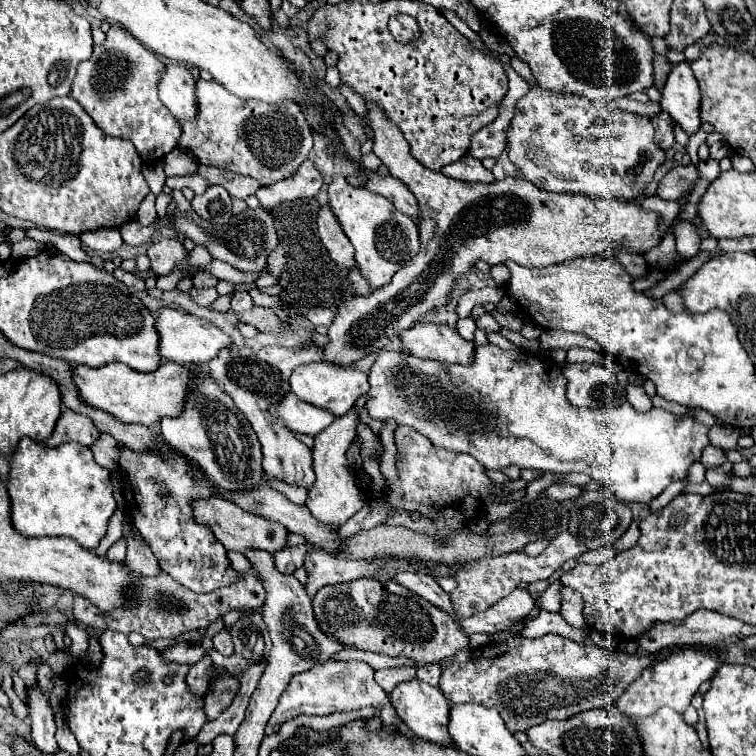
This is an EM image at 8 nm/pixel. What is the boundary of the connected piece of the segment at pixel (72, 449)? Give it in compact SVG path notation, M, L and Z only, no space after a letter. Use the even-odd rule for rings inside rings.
M31 438L19 440L17 450L11 454L9 460L7 492L11 498L13 528L17 528L17 532L25 536L69 536L87 550L97 548L99 540L107 532L109 518L115 512L115 498L109 480L109 470L99 466L91 450L81 444L59 444L57 448L49 448Z

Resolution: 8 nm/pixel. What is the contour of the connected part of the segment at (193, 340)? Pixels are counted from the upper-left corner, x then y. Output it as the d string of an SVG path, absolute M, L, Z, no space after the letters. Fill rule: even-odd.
M163 308L155 316L155 326L161 336L161 344L159 344L161 356L169 362L177 362L183 366L207 364L209 360L213 360L213 356L217 356L219 350L231 346L231 338L223 330L219 330L215 324L211 324L203 318L197 318L193 314L173 310L173 308Z

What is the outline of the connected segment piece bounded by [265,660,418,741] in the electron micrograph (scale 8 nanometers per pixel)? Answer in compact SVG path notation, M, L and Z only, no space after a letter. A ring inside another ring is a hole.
M329 660L325 664L319 664L317 668L299 672L297 676L293 676L293 680L289 680L289 688L285 688L285 692L281 694L281 700L273 712L273 718L269 720L269 726L265 726L265 736L271 736L275 732L275 726L281 726L283 722L293 720L295 716L301 716L301 714L325 716L333 712L351 712L365 706L377 706L381 708L381 720L385 726L397 724L403 735L416 741L418 737L399 720L385 690L373 680L373 672L375 670L369 664L359 662L359 660Z

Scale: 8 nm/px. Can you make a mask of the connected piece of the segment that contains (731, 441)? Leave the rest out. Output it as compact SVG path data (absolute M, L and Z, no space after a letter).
M715 424L715 426L709 428L711 444L721 448L721 450L735 450L737 438L739 438L739 430L735 430L735 428L727 428L727 426L721 426L721 424Z

